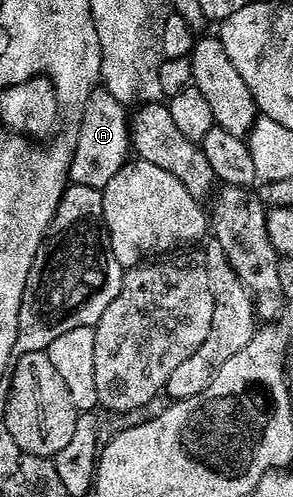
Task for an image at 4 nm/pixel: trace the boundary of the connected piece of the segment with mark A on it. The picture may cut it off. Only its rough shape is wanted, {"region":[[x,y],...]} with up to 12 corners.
{"region":[[95,88],[69,183],[106,188],[131,152],[127,105]]}

